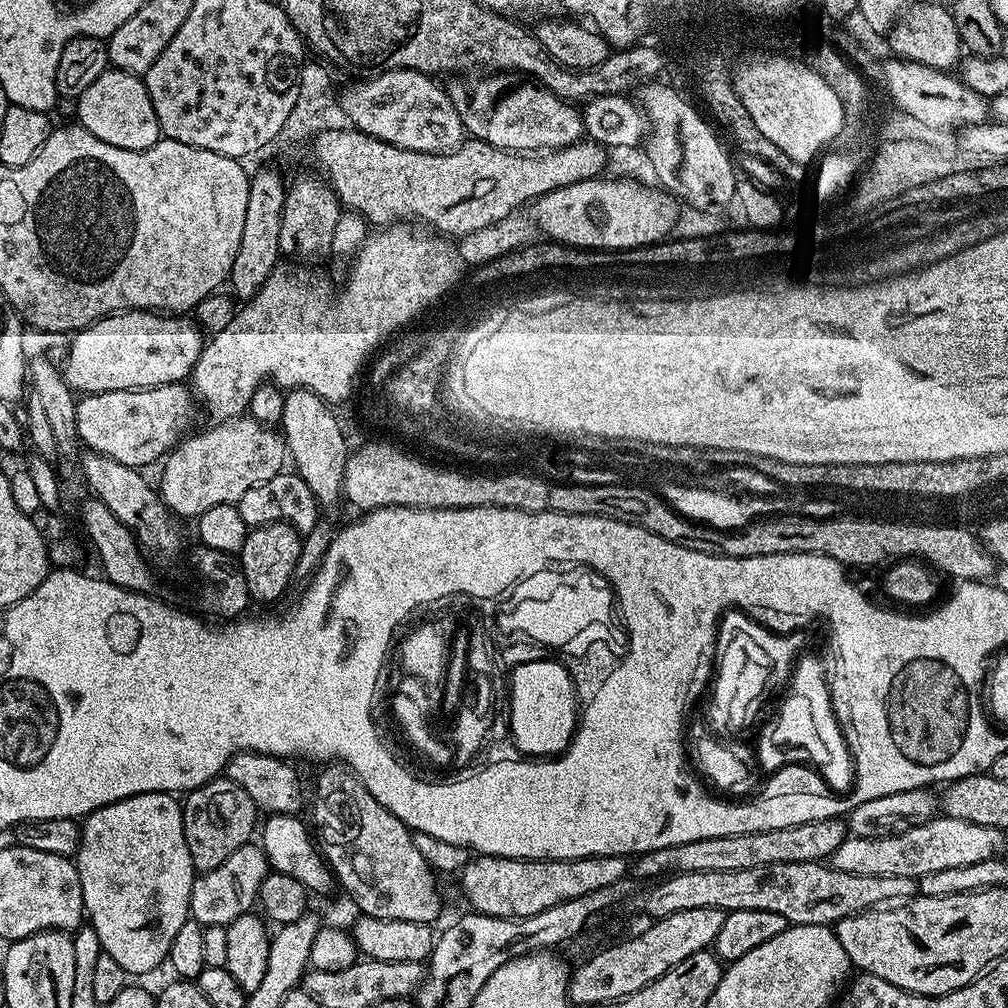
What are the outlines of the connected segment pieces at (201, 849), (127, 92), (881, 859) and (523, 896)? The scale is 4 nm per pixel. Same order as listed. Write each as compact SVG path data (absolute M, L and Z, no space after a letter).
M227 778L210 780L202 787L187 793L183 797L182 807L186 846L190 850L192 866L200 874L220 866L234 850L249 843L258 828L256 803L250 798L250 794L246 794L246 790L242 790Z
M105 70L101 76L94 78L94 82L90 82L90 86L86 86L84 93L75 101L74 112L83 128L90 130L94 138L110 142L110 146L146 150L162 138L148 88L139 75L130 72Z
M943 814L933 815L931 820L914 826L910 830L902 830L886 836L854 836L845 835L842 846L834 850L830 858L831 867L842 870L846 874L866 874L869 878L910 878L916 880L928 874L935 874L940 870L951 867L972 866L976 862L991 860L1004 844L1005 833L999 828L966 822L962 818L950 818Z
M476 854L464 865L458 879L464 887L465 898L472 903L471 907L475 911L481 912L484 916L521 920L527 916L542 914L542 910L550 910L550 906L558 906L558 902L582 898L582 894L591 894L602 886L610 886L610 882L618 882L629 875L629 872L629 861L622 856L587 856L577 860L519 860Z

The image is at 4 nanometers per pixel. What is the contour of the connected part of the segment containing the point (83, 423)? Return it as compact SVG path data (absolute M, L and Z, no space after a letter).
M181 382L178 384L163 384L162 386L154 386L153 388L131 388L130 390L110 390L109 392L93 392L91 394L84 394L76 401L77 412L77 434L79 436L79 443L83 445L87 451L95 452L97 456L105 456L106 458L114 458L114 462L122 462L122 466L130 466L137 470L147 469L147 464L152 464L163 461L168 453L189 435L192 424L192 415L195 414L198 404L194 399L193 393L190 391L187 383Z

